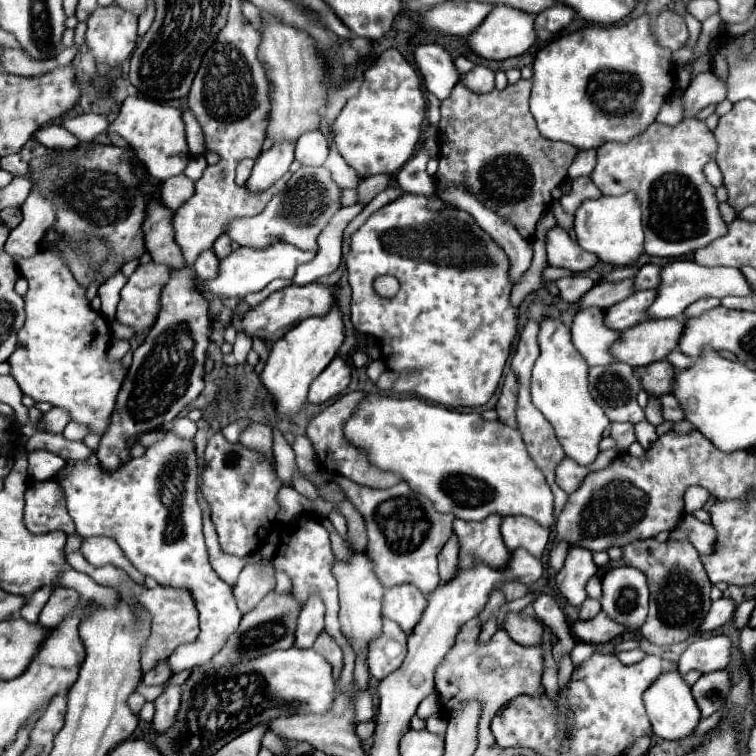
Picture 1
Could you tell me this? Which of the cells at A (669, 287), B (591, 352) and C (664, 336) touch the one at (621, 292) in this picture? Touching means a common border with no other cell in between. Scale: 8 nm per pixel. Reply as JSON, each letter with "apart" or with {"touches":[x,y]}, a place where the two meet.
{"A":"apart","B":{"touches":[590,309]},"C":"apart"}

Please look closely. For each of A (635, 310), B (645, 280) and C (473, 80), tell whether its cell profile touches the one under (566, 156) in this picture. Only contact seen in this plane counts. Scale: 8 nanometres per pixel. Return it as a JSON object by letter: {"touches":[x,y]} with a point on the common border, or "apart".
{"A":"apart","B":"apart","C":{"touches":[473,89]}}

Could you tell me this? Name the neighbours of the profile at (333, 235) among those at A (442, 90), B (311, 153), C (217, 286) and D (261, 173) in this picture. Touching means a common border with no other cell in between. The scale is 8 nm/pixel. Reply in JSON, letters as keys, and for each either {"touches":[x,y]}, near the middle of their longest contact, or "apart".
{"A":"apart","B":"apart","C":{"touches":[302,264]},"D":"apart"}

